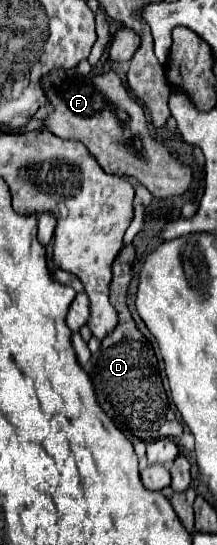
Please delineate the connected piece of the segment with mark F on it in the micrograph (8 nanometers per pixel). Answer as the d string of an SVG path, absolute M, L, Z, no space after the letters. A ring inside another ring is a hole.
M53 69L51 73L47 73L41 79L41 87L49 99L49 105L53 107L53 111L47 115L47 119L43 121L43 127L47 131L51 131L53 135L61 137L61 139L71 139L71 141L79 141L87 147L87 151L97 159L97 163L101 165L101 169L105 173L117 175L117 177L135 177L143 187L147 187L151 191L153 197L157 199L167 199L167 197L175 197L175 195L183 195L187 191L191 191L191 181L193 181L193 169L181 161L177 161L169 149L163 145L161 139L151 137L149 131L149 121L145 117L145 111L141 105L137 105L137 101L127 93L121 77L115 71L109 73L89 73L89 75L79 75L77 69ZM139 135L141 143L143 143L143 151L145 155L139 157L137 153L131 153L131 137Z

